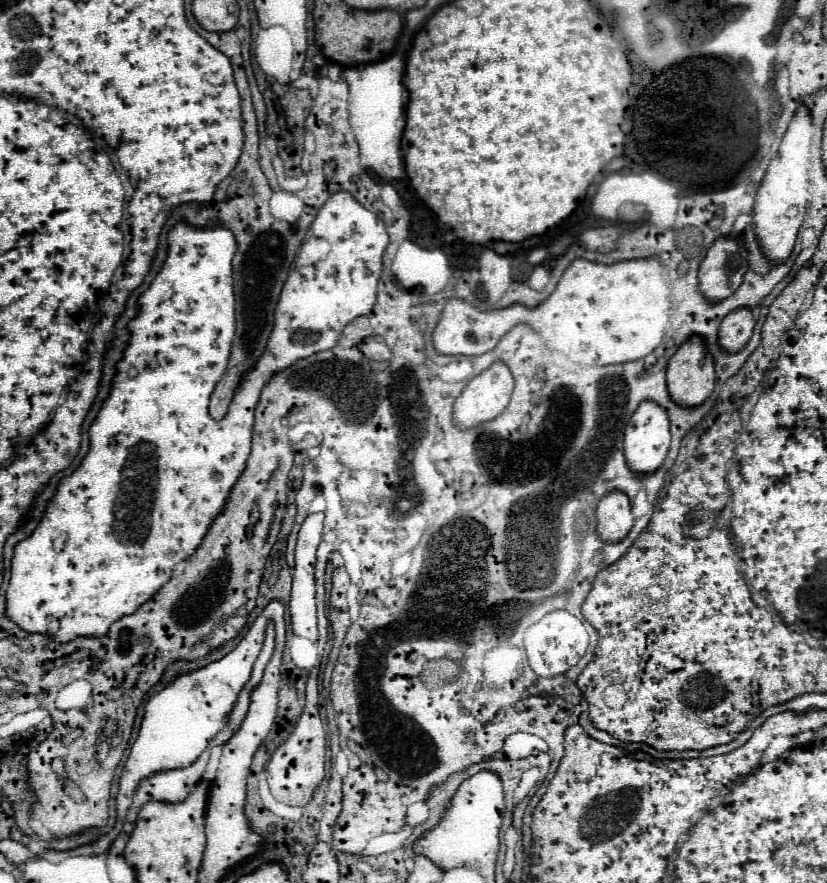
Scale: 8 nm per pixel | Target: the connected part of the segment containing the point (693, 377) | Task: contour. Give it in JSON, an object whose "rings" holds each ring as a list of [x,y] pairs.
{"rings":[[[692,335],[682,343],[668,363],[668,391],[670,397],[682,407],[704,403],[714,391],[716,373],[712,355],[704,347],[700,335]]]}

